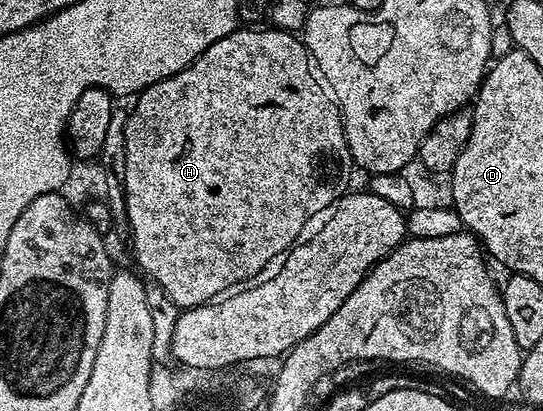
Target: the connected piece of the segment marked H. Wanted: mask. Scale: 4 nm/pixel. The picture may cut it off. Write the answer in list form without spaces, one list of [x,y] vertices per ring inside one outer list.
[[[238,28],[223,36],[223,40],[215,40],[215,44],[211,44],[211,48],[207,48],[207,52],[199,55],[190,66],[183,68],[183,72],[167,80],[159,80],[159,84],[151,84],[151,88],[142,90],[136,95],[134,102],[137,103],[128,111],[125,194],[133,258],[137,261],[136,269],[152,285],[160,286],[161,291],[167,292],[169,301],[178,308],[202,306],[204,302],[220,299],[226,292],[256,279],[256,274],[272,258],[280,259],[302,237],[300,234],[304,232],[305,225],[316,214],[324,215],[350,189],[349,173],[354,173],[355,170],[353,158],[347,148],[341,110],[333,101],[332,94],[323,85],[304,41],[296,33],[288,30],[245,29],[249,30]]]

